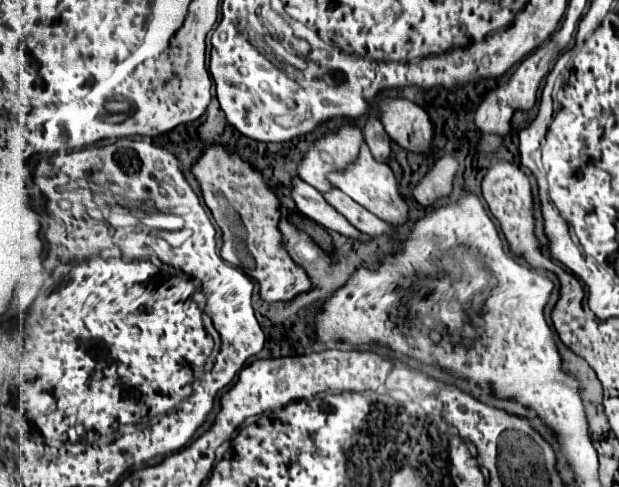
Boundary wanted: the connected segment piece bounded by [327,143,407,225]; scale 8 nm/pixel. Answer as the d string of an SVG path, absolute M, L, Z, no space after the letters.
M365 143L361 145L357 159L353 163L349 163L345 169L339 169L339 171L333 171L331 175L327 175L327 181L331 181L331 185L341 189L353 201L361 203L367 211L371 211L373 215L379 215L379 219L383 219L387 223L399 225L407 219L407 203L401 199L401 195L397 191L397 181L395 181L393 171L389 169L387 163L375 161L375 157L371 155L371 151Z

